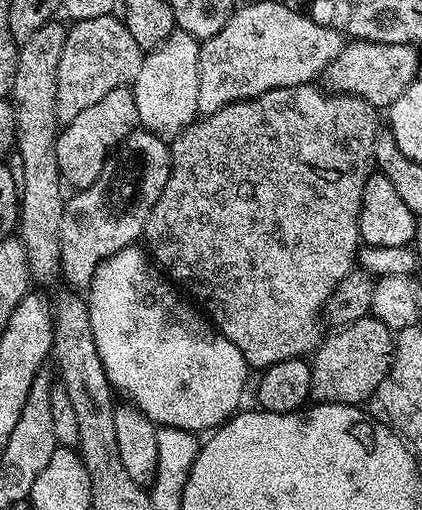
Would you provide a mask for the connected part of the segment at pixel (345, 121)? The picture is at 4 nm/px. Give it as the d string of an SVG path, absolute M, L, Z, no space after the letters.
M314 82L302 83L296 87L274 88L272 91L263 92L251 98L237 99L224 107L215 107L212 115L207 115L204 119L203 116L196 118L195 122L190 123L184 131L174 136L170 144L169 181L157 205L153 205L149 213L149 221L143 230L146 250L150 258L161 268L162 274L172 284L182 288L188 296L192 295L190 298L202 308L215 330L229 341L233 341L237 349L241 349L248 368L251 369L255 367L266 369L277 361L307 357L319 350L319 344L325 335L321 316L327 306L327 298L356 266L361 248L359 238L361 197L365 193L365 181L373 174L373 168L377 163L375 141L381 134L380 112L373 104L355 95L332 93L322 86L321 88L315 86L319 85Z

